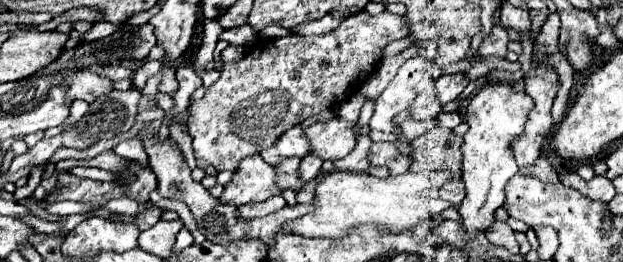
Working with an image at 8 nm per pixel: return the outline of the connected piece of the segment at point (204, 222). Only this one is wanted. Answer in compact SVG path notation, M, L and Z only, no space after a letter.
M145 121L139 129L139 137L143 141L143 147L145 147L145 153L149 155L149 165L153 169L153 173L157 175L157 181L159 181L159 187L157 191L161 193L161 197L169 197L169 199L177 199L177 201L183 201L191 213L195 215L197 219L197 225L199 225L199 231L213 243L231 243L235 239L259 239L263 241L265 245L271 245L275 241L275 235L281 231L283 223L287 221L293 221L293 219L299 219L303 217L307 211L313 209L313 205L295 205L295 207L285 207L281 211L275 211L267 217L259 217L259 219L251 219L251 221L245 221L245 219L237 219L237 207L233 205L225 205L221 203L219 199L211 197L207 193L207 189L193 181L191 177L191 169L189 165L185 163L183 159L183 153L179 149L179 145L175 141L171 141L169 137L159 141L157 139L157 133L149 131L149 121Z

